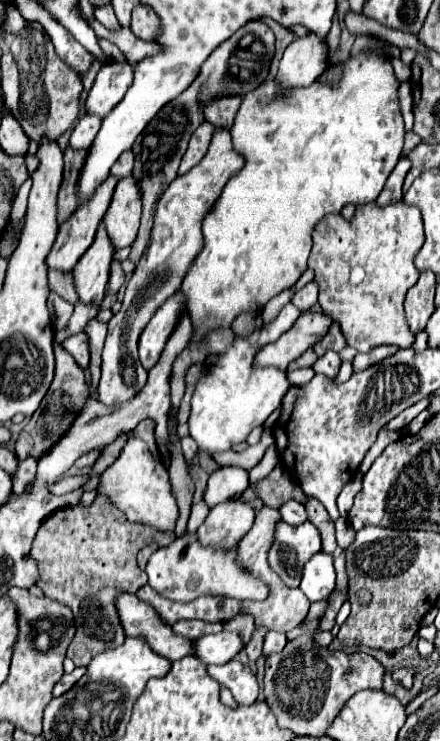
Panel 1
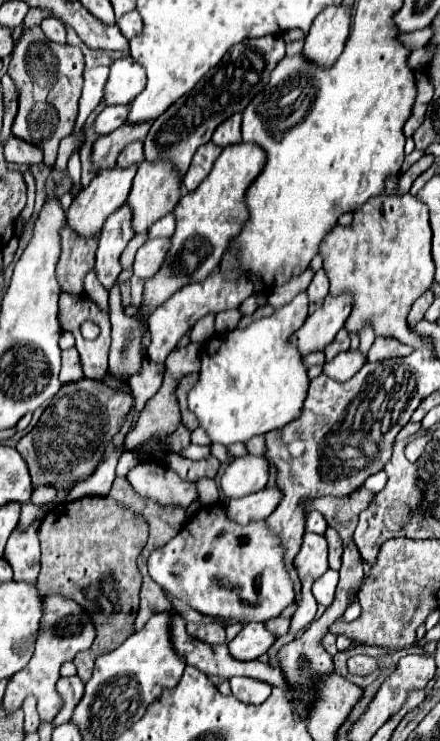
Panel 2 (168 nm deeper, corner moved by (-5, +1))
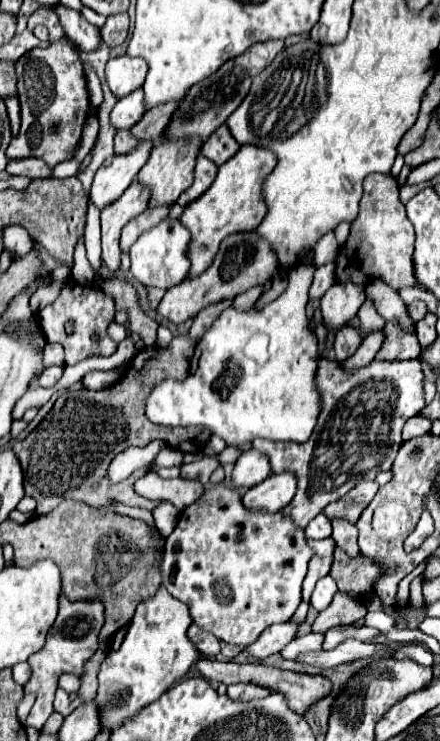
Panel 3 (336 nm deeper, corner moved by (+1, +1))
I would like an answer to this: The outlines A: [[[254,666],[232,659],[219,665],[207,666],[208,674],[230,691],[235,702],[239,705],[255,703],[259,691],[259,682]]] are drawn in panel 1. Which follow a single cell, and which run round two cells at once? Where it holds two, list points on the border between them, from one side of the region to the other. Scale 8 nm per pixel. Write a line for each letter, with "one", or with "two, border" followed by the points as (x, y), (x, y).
A: one

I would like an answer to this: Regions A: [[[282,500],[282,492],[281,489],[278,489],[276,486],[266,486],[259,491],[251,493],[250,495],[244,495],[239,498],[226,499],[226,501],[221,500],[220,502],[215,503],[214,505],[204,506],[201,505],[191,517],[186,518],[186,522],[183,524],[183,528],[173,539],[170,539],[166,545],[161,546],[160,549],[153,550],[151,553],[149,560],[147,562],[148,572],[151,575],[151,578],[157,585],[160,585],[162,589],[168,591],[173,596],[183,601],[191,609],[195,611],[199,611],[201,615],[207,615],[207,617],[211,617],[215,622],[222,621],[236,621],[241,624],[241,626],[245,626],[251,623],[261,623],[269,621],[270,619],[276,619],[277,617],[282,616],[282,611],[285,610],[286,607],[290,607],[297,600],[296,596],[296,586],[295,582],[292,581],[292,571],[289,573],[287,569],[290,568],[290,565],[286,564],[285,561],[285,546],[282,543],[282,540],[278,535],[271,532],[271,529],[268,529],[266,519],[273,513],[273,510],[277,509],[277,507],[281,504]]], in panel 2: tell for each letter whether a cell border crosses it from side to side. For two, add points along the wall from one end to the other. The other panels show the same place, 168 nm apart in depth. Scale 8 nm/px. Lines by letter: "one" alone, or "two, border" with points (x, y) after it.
A: two, border (225, 501), (227, 515), (235, 521), (247, 523), (253, 519), (265, 520)

